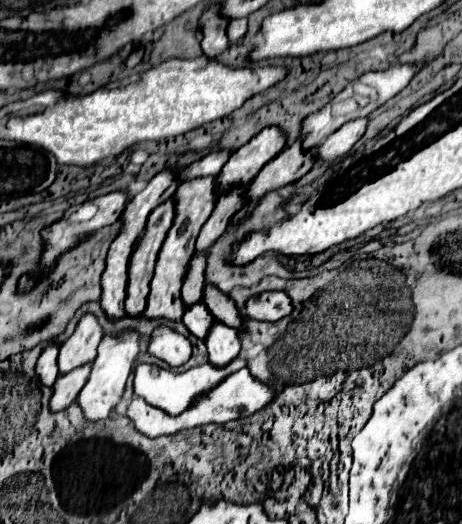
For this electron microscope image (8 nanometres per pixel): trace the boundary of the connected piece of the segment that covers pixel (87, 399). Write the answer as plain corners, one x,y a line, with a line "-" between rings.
124,333
120,337
104,337
102,339
102,343
98,345
98,357
92,363
90,377
76,397
86,421
94,423
94,421
110,419
114,407
118,405
118,401
124,393
124,387
126,387
128,375
132,371
132,363
138,357
138,351
140,351
138,333

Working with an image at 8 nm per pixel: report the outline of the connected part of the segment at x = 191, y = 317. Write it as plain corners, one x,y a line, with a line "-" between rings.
196,303
196,305
186,309
186,313
182,317
182,323
188,327
188,331
192,335
196,335
198,339
206,339
214,319
212,319
210,311
204,307
204,303

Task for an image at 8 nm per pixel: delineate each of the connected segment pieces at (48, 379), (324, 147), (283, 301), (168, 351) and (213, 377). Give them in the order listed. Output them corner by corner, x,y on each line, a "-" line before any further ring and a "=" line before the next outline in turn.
50,343
44,353
40,355
38,363
36,363
36,375
40,385
44,387
52,387
54,381
58,379
58,367
56,367
56,357
58,357
58,345
=
354,119
344,123
318,147
318,161
330,161
346,155
354,147
354,143
364,135
366,125
368,125
368,119
=
266,291
246,301
246,315
256,321
278,321
292,313
292,301
284,291
=
168,327
156,329
152,335
152,341
150,341
150,347
148,347
150,355
166,361
172,369
184,365
190,359
190,351
192,351
190,341
184,335
172,331
=
234,359
230,365
226,365
222,369
216,369
216,367
212,367
212,365
206,363
206,365
192,367
192,369
184,371
184,373
172,373
172,371
166,371
162,367
158,367
158,365
146,365
146,363
142,363
142,365
136,367
134,393
138,397
142,397
148,405
166,411
168,415
180,415
182,411
186,411
188,407
192,407
192,403
200,395
208,393
212,387
216,387
216,383
222,383
230,373
234,373
234,371
238,371
242,367
246,367
246,359

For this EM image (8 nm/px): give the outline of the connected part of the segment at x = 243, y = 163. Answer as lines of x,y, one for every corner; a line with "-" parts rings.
266,127
264,131
260,131
260,135
252,137
252,141
248,141
244,147
236,149
232,153
232,157
228,159
228,163
224,165
224,169
218,175
218,191
224,193
228,191
228,187
232,185
240,185
240,183
248,183
256,177
256,173
276,155
284,149
284,139
278,143
278,137
274,135
282,135
284,131
280,131
280,127

